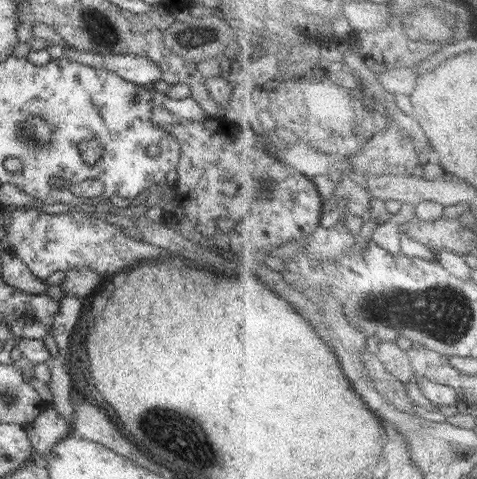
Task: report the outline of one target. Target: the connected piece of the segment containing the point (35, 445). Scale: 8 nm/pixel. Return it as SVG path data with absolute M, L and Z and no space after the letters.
M53 405L44 409L25 429L33 450L42 455L48 454L55 442L71 433L69 421Z

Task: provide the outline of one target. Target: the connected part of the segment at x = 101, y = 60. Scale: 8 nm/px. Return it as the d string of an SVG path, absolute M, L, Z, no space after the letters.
M72 47L63 48L63 52L66 52L66 58L70 62L114 72L124 80L140 86L162 79L163 73L159 66L146 57L134 54L96 54Z

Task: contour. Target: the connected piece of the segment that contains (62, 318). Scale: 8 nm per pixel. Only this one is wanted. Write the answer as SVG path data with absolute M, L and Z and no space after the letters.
M65 295L59 301L59 309L55 314L52 324L52 337L56 341L60 355L66 359L68 364L71 352L69 351L70 336L74 326L78 322L78 316L82 312L83 297Z

